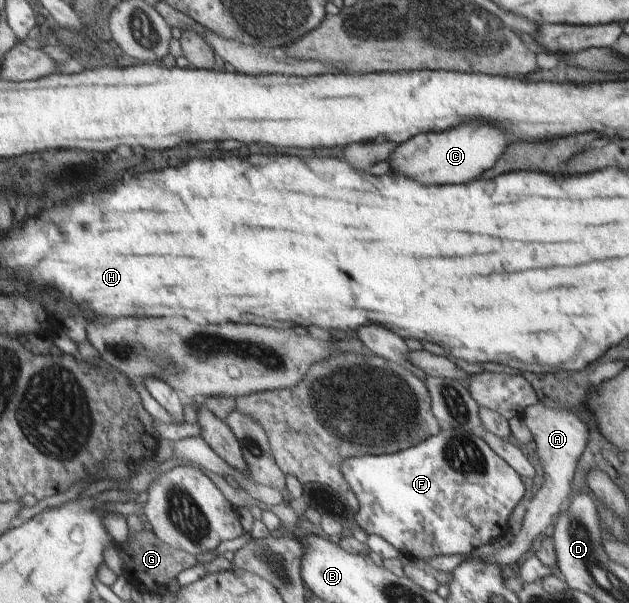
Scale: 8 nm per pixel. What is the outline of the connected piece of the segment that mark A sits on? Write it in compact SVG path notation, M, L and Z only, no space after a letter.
M539 401L524 409L523 419L528 429L533 433L533 440L537 445L537 448L533 451L536 451L538 457L540 457L544 469L544 482L538 493L530 498L530 511L526 513L523 519L521 530L514 535L515 539L508 547L502 547L499 543L487 544L475 550L470 556L438 556L424 560L437 570L453 572L464 560L471 560L472 558L482 558L487 562L498 562L506 565L519 564L522 555L530 548L535 547L540 536L550 531L561 512L563 504L567 503L572 497L573 486L577 484L578 475L581 471L578 466L578 459L586 449L588 441L587 426L578 415L571 413L568 409L547 408Z

